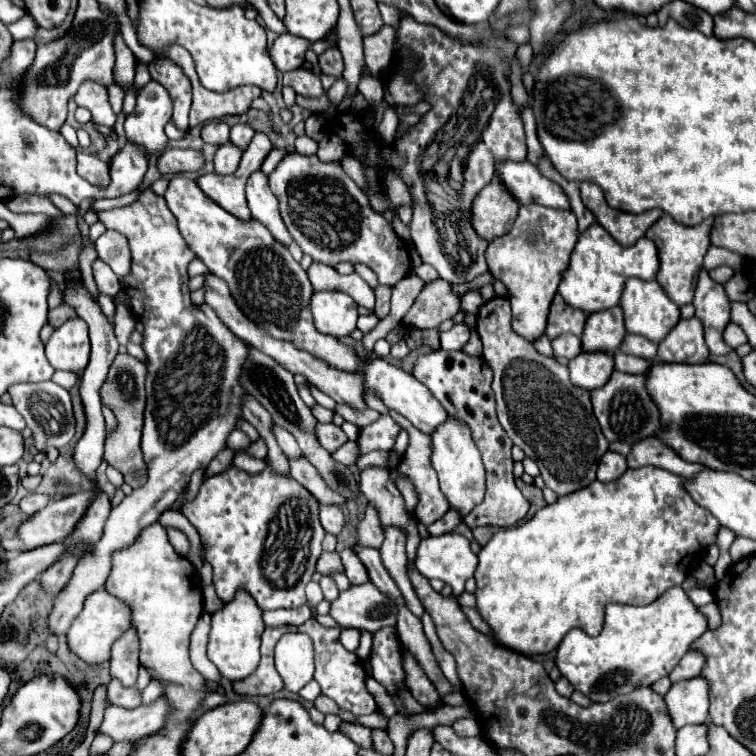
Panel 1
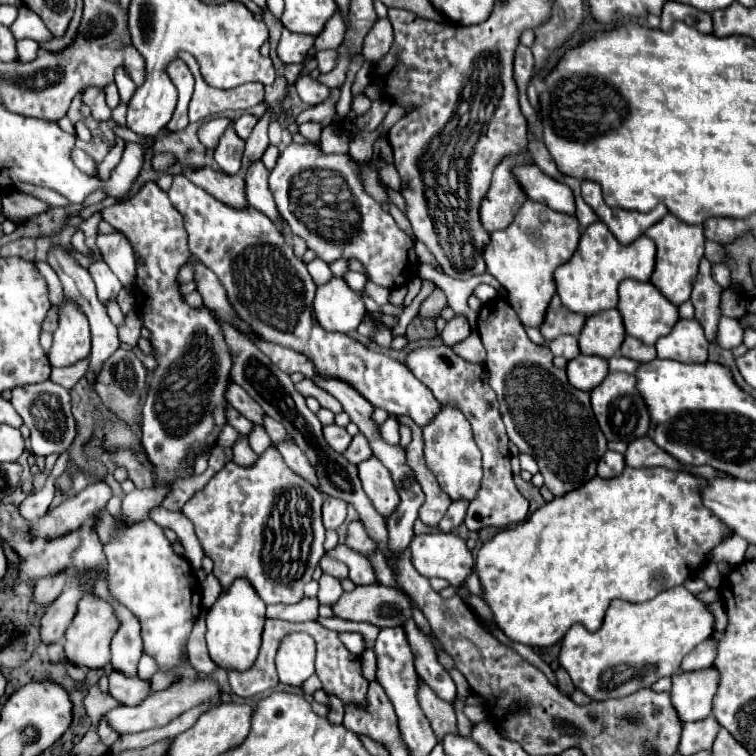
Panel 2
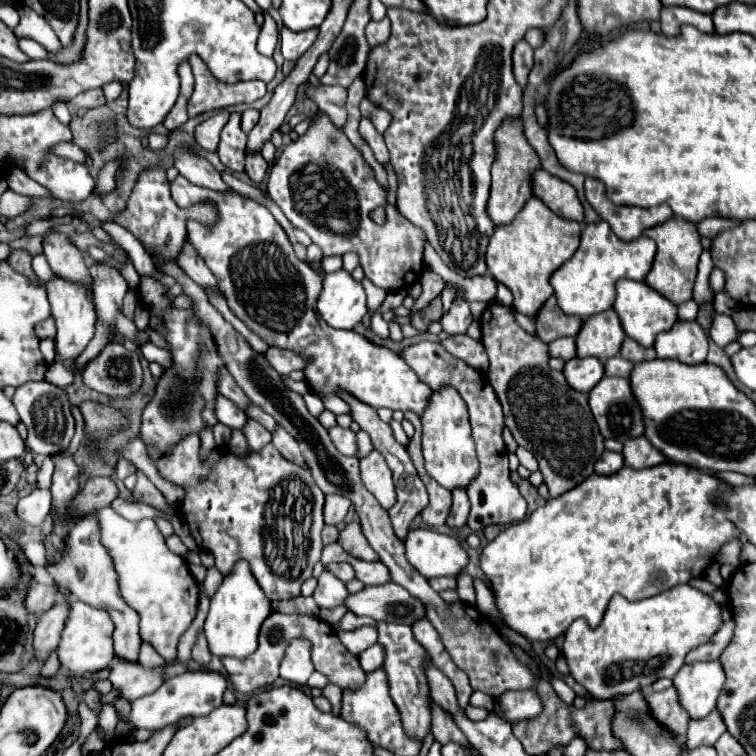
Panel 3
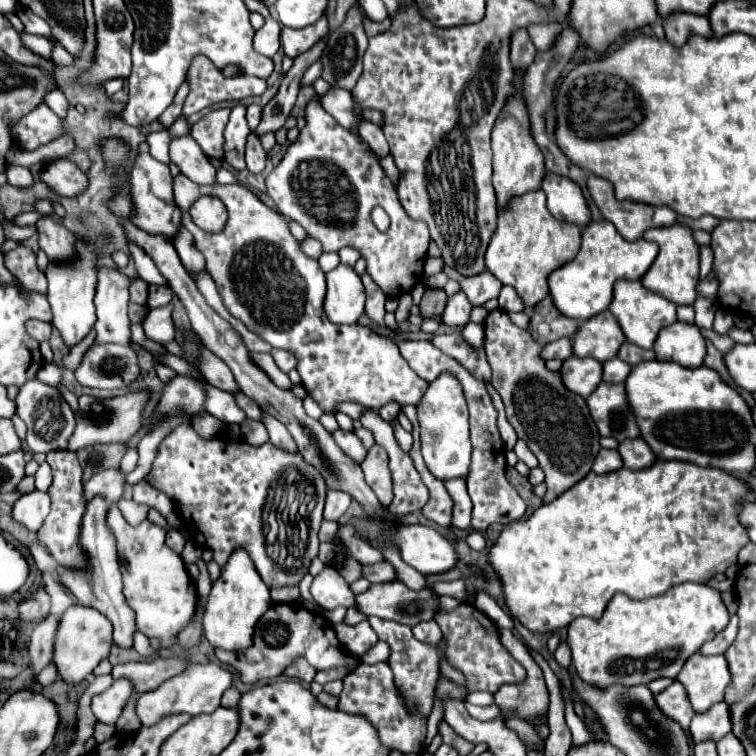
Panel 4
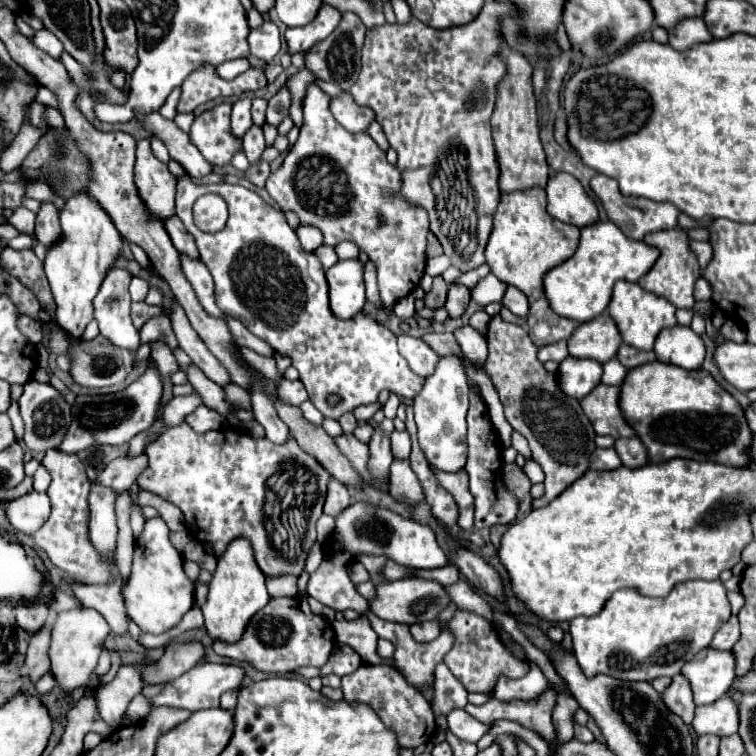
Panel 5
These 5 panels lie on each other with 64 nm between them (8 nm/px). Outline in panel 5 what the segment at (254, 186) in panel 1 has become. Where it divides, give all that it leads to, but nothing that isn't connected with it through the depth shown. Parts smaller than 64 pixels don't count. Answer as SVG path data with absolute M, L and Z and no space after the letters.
M252 126L252 128L246 132L246 136L244 136L244 140L242 140L242 148L244 148L244 154L246 154L248 162L250 162L250 166L254 166L254 164L260 162L260 156L262 156L262 152L264 152L264 148L266 148L260 126Z

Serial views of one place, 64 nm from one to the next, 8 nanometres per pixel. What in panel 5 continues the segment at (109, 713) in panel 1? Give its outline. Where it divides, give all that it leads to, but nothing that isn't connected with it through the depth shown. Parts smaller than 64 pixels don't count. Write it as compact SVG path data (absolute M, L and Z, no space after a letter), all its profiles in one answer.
M212 662L196 664L194 668L190 668L188 672L184 672L180 678L164 684L164 688L160 690L160 694L156 694L154 698L148 698L148 702L150 702L152 710L160 708L160 706L184 708L184 710L190 710L190 712L206 710L206 708L218 708L220 706L220 694L224 694L228 690L240 688L242 678L244 678L244 670L240 666L212 664Z

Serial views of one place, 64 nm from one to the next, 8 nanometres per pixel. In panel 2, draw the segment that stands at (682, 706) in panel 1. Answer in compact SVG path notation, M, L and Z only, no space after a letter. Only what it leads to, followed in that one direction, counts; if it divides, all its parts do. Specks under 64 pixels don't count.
M706 668L704 672L678 672L672 676L670 700L680 722L698 722L710 716L716 684L718 684L718 672L714 672L714 668Z

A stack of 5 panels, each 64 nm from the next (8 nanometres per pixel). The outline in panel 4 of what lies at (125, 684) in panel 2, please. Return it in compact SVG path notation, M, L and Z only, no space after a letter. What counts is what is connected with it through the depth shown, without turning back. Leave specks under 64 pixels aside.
M158 658L156 662L128 662L112 668L112 678L126 678L134 684L134 694L156 690L170 676L182 672L186 662L180 658Z

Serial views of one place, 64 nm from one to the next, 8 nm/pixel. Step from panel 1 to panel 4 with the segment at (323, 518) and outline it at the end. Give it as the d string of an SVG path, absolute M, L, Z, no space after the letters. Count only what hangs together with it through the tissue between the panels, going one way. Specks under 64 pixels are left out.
M328 490L328 496L326 496L326 506L324 506L324 520L334 520L338 522L348 506L350 506L350 496L346 496L346 492L338 492L338 490Z

